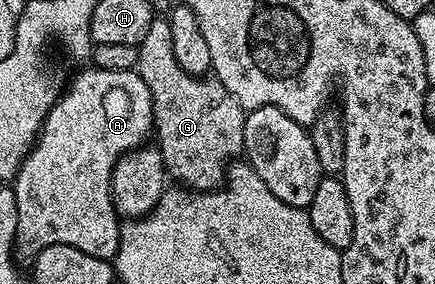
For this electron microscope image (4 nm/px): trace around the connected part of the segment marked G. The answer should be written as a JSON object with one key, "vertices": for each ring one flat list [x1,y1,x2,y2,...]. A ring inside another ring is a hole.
{"vertices":[[154,19,150,23,150,31,146,31,146,39,142,39,136,51,136,67,135,72,140,74,142,83,146,83,146,87,150,87,150,95,152,96,152,123,154,126,154,141,160,150,162,159,164,160,164,172,169,178,172,177,173,182,183,183,192,191,207,191,210,189,219,189,226,180,228,166,233,164,234,159,239,158,244,153,244,119,246,110,238,103,238,99,234,99,234,95,230,95,230,91,226,91,226,87,222,87,222,83,216,80,215,76,205,75,203,77,195,77,186,71,182,71,182,67,178,67,178,63,174,59,174,43,170,43,170,27,167,20]]}

